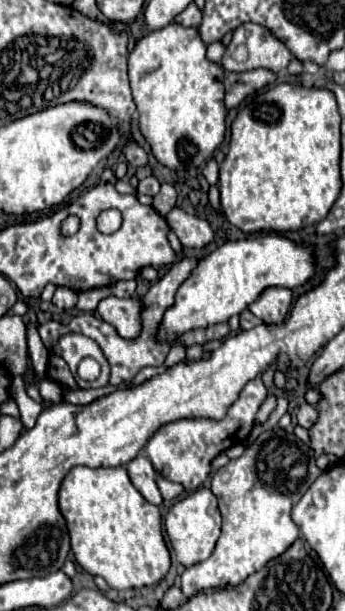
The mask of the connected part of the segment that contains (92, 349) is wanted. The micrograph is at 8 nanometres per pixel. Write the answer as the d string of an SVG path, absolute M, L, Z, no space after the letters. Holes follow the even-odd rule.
M65 333L65 335L61 335L53 343L51 351L55 355L59 355L69 365L69 369L71 369L71 373L77 379L77 385L81 389L93 389L93 387L105 387L105 385L109 385L109 361L105 359L103 351L99 349L99 345L91 337L85 337L81 333ZM83 357L93 357L93 359L99 361L101 375L99 375L97 381L91 381L89 383L89 381L81 381L77 377L77 365L79 365L79 361Z

